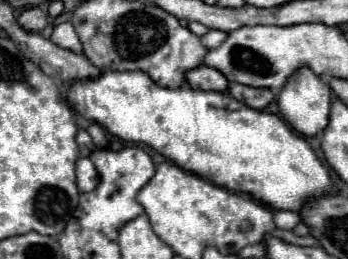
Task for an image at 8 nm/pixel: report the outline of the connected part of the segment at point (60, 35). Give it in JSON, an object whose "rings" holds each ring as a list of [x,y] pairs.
{"rings":[[[59,23],[55,29],[53,29],[53,35],[51,35],[51,41],[57,45],[57,47],[63,47],[63,49],[69,49],[73,53],[83,53],[83,47],[81,47],[81,41],[73,29],[71,23]]]}

